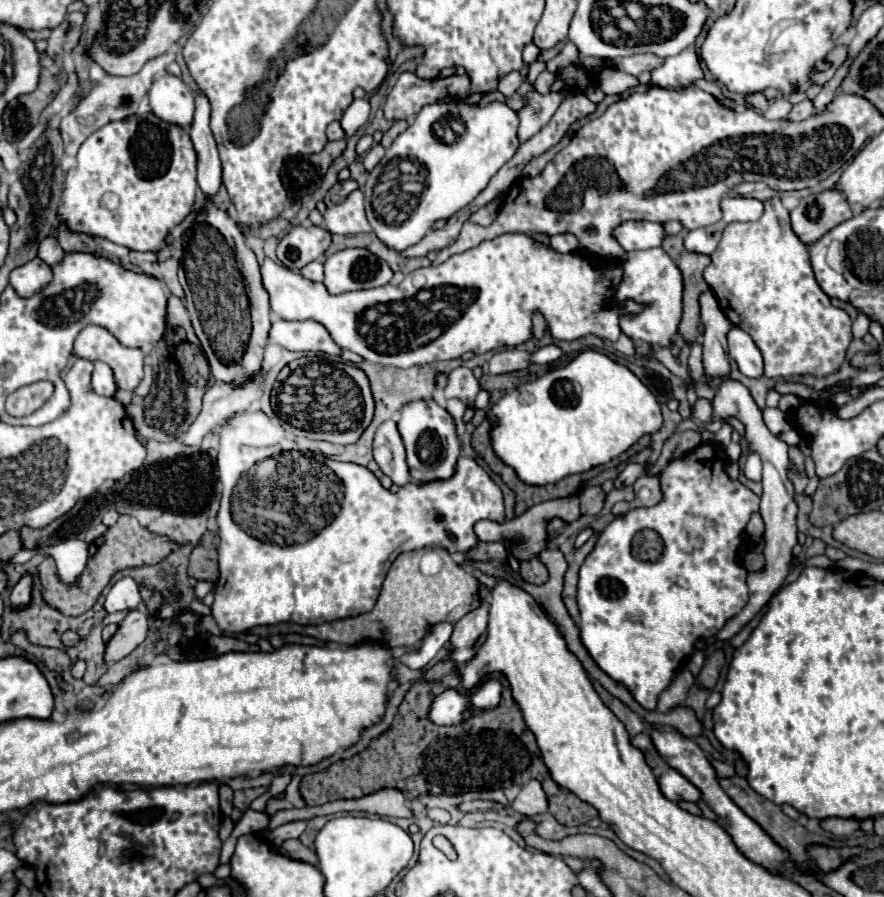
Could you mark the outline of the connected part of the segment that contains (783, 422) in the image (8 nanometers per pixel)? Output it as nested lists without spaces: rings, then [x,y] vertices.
[[[764,409],[764,421],[766,421],[766,427],[774,435],[780,435],[780,433],[784,433],[784,431],[788,431],[792,427],[788,417],[780,409]]]

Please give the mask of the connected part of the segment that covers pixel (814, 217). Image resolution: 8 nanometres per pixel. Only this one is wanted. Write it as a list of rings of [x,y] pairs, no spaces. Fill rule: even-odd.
[[[822,191],[808,195],[796,209],[790,211],[792,231],[804,245],[812,245],[836,225],[850,219],[854,213],[844,195],[838,191]]]

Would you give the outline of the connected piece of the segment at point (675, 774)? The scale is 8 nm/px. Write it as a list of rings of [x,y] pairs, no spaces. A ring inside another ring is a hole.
[[[668,769],[668,773],[664,773],[660,779],[660,789],[662,793],[670,799],[670,801],[692,801],[698,803],[702,799],[702,793],[696,785],[692,785],[680,771],[676,769]]]

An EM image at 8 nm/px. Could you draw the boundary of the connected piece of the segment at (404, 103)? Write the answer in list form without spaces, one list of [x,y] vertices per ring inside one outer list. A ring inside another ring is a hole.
[[[404,71],[392,91],[388,93],[384,105],[384,117],[388,121],[412,121],[418,111],[428,105],[442,101],[444,97],[468,97],[470,95],[470,77],[468,75],[450,75],[422,79],[412,71]]]

